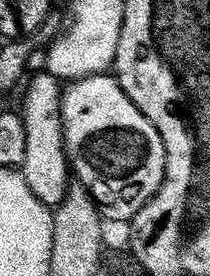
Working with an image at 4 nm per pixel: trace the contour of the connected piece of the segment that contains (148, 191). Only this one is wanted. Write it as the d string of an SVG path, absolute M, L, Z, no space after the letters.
M113 74L87 76L66 83L61 90L61 125L63 126L65 157L69 159L69 166L76 183L82 184L91 193L93 201L100 208L101 215L106 221L122 220L122 222L128 222L132 220L133 215L157 193L165 177L165 147L163 146L163 138L159 138L159 130L155 130L155 126L151 126L151 122L147 122L147 118L143 113L133 105L131 98L127 98L127 94L119 86L116 75Z

